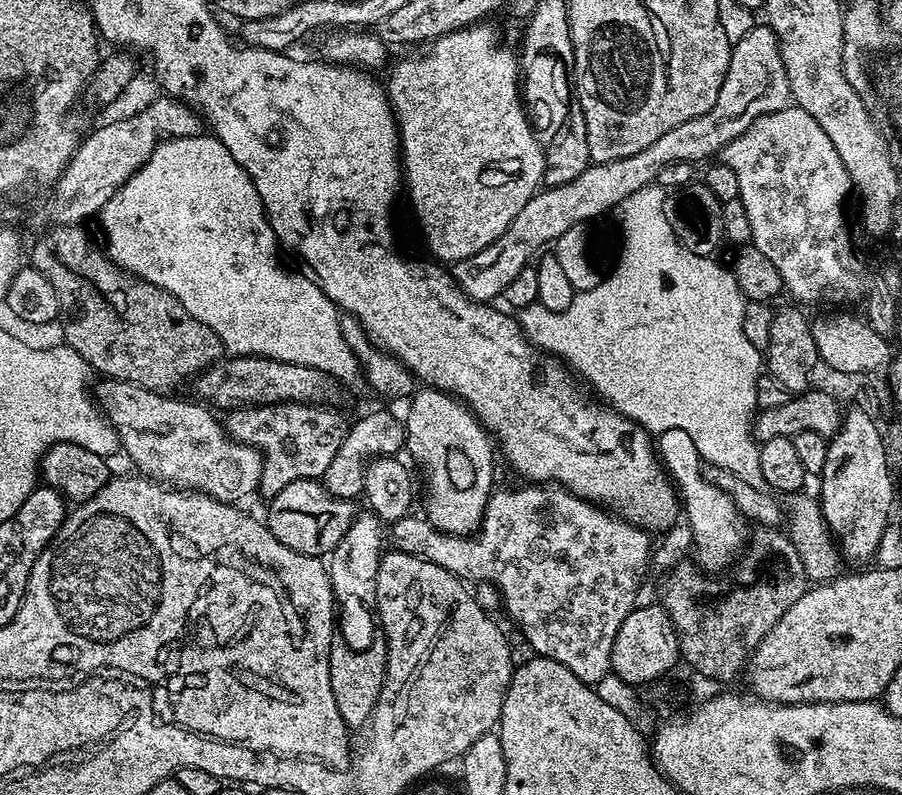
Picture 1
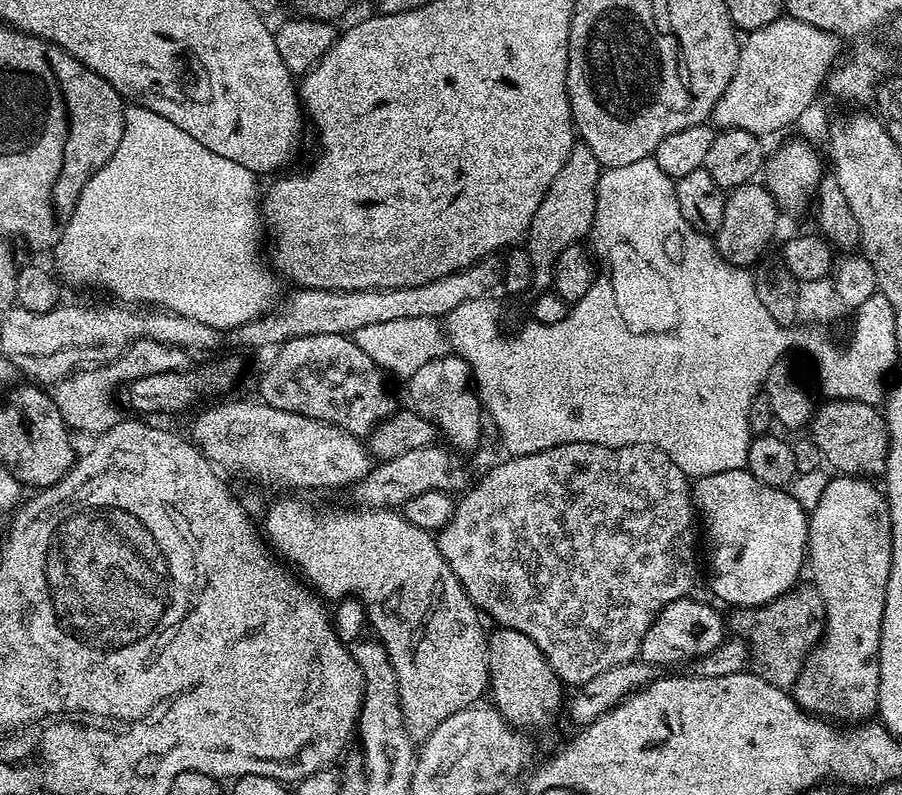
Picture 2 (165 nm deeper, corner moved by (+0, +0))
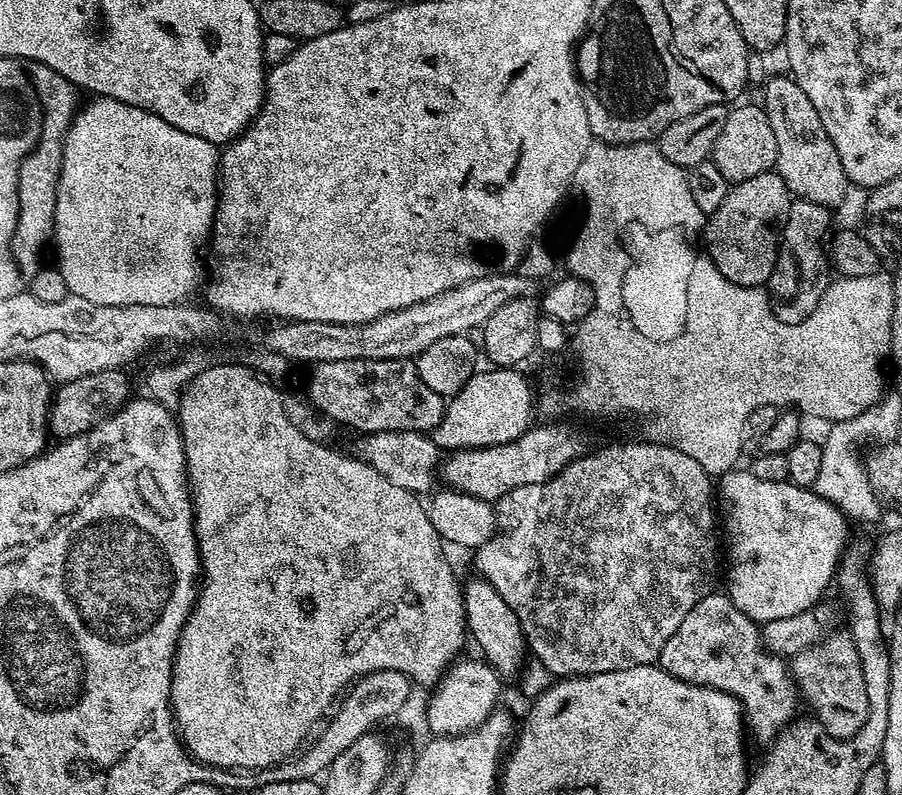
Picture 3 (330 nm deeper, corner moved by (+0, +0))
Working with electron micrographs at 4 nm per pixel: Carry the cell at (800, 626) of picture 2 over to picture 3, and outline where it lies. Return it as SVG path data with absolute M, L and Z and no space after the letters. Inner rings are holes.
M837 630L826 637L822 637L817 644L812 644L796 656L791 657L790 671L792 673L793 680L796 682L797 688L801 691L803 699L807 701L807 703L808 700L812 703L812 708L816 711L813 712L815 719L819 720L820 727L826 730L826 734L830 734L839 740L849 740L850 738L854 738L854 734L858 734L858 730L862 730L862 726L866 726L866 718L870 714L870 698L866 694L866 678L862 674L862 658L858 658L858 646L854 646L854 638L852 637L851 632L847 630Z

